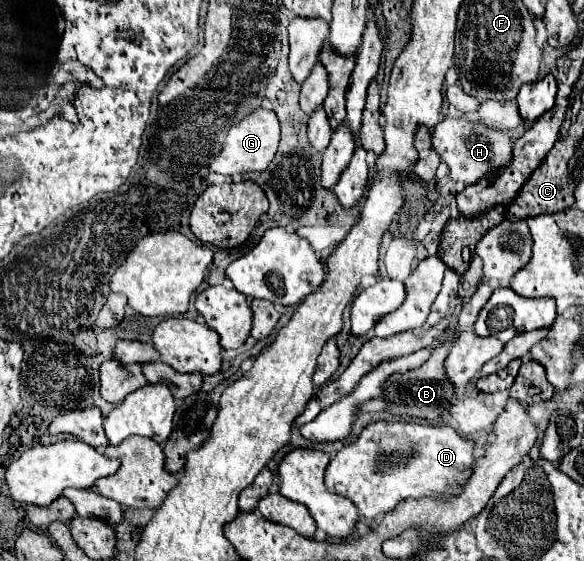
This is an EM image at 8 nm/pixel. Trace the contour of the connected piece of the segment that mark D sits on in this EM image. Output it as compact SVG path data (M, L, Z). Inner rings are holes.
M384 421L369 424L357 442L345 444L337 456L331 460L325 472L325 486L339 496L349 498L357 508L359 514L365 516L367 520L377 520L379 516L393 512L399 502L409 500L409 498L449 498L461 494L467 478L473 472L475 464L475 442L469 438L463 438L461 434L455 432L453 426L441 424L440 426L431 424L421 424L413 421ZM395 456L395 464L391 464L387 458Z

